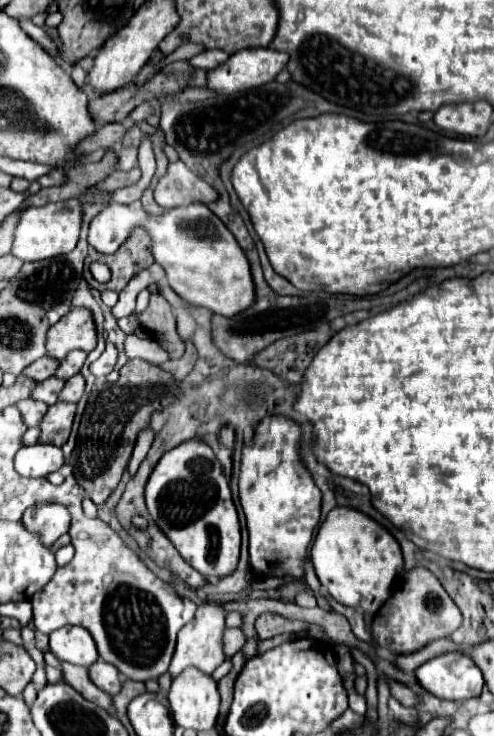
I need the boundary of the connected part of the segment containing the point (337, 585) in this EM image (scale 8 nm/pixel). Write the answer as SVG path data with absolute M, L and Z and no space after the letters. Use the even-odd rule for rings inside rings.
M335 507L329 511L311 547L311 563L321 585L327 587L333 599L371 615L391 597L393 581L405 573L401 547L393 535L351 507Z

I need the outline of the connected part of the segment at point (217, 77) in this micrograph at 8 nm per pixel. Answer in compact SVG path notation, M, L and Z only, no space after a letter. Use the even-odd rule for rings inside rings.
M269 47L265 49L241 49L241 53L233 53L233 57L229 57L223 65L211 69L207 73L207 89L217 93L217 95L233 95L239 91L247 91L259 85L265 85L269 81L275 79L275 75L285 67L285 53L277 53Z

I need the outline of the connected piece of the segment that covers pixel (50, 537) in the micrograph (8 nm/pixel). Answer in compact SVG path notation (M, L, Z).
M37 503L23 513L23 525L41 533L45 545L53 545L63 533L69 531L71 513L61 503Z

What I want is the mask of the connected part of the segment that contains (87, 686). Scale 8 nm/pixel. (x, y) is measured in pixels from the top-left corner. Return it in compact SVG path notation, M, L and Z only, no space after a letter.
M61 663L61 669L63 669L63 675L65 675L65 681L69 685L73 685L73 689L77 689L91 703L95 703L95 705L103 707L105 711L109 711L111 715L115 715L115 707L113 707L111 697L107 693L103 693L99 687L93 685L87 669L81 669L77 665L65 665L65 663Z

